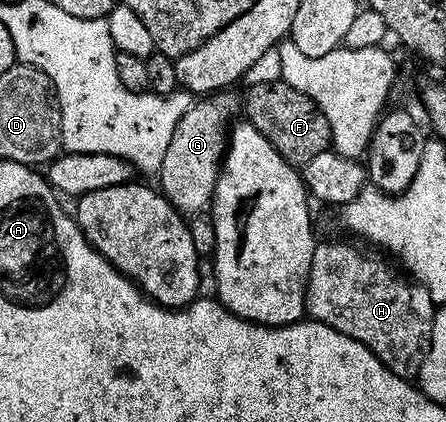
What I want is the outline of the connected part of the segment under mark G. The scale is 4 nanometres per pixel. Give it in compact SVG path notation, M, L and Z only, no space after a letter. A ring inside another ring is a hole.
M226 90L194 103L193 109L185 113L183 122L179 122L179 130L175 130L168 146L159 173L159 188L173 208L186 218L210 211L231 139L231 125L238 119L236 116L240 117L243 112L242 97L237 97L235 93L236 91Z

